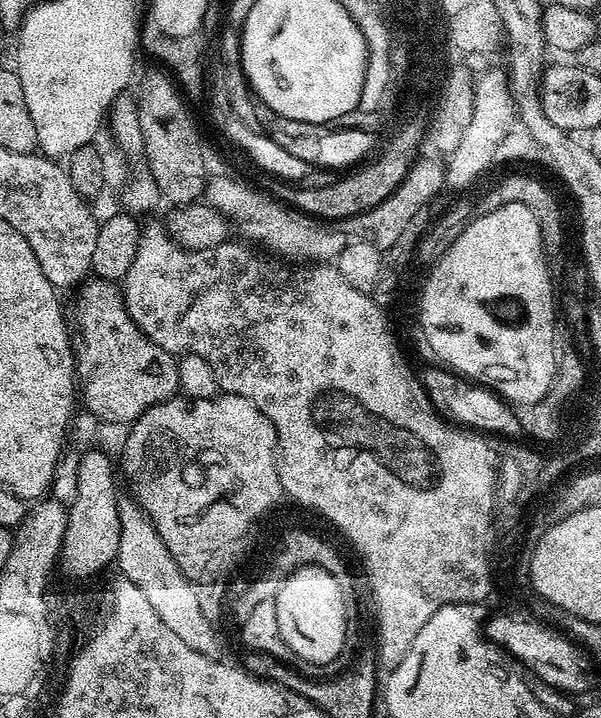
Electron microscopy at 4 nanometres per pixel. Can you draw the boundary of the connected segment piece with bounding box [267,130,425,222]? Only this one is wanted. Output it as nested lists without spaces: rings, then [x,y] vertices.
[[[416,130],[416,140],[410,140],[410,136],[403,136],[397,131],[377,160],[369,159],[361,163],[355,170],[335,178],[329,185],[307,188],[296,182],[272,178],[268,180],[269,190],[267,191],[271,199],[297,212],[302,212],[305,216],[315,216],[321,222],[339,222],[354,218],[355,215],[366,214],[367,211],[374,210],[376,206],[386,201],[386,198],[395,194],[400,184],[406,179],[416,161],[424,134],[425,130]]]

